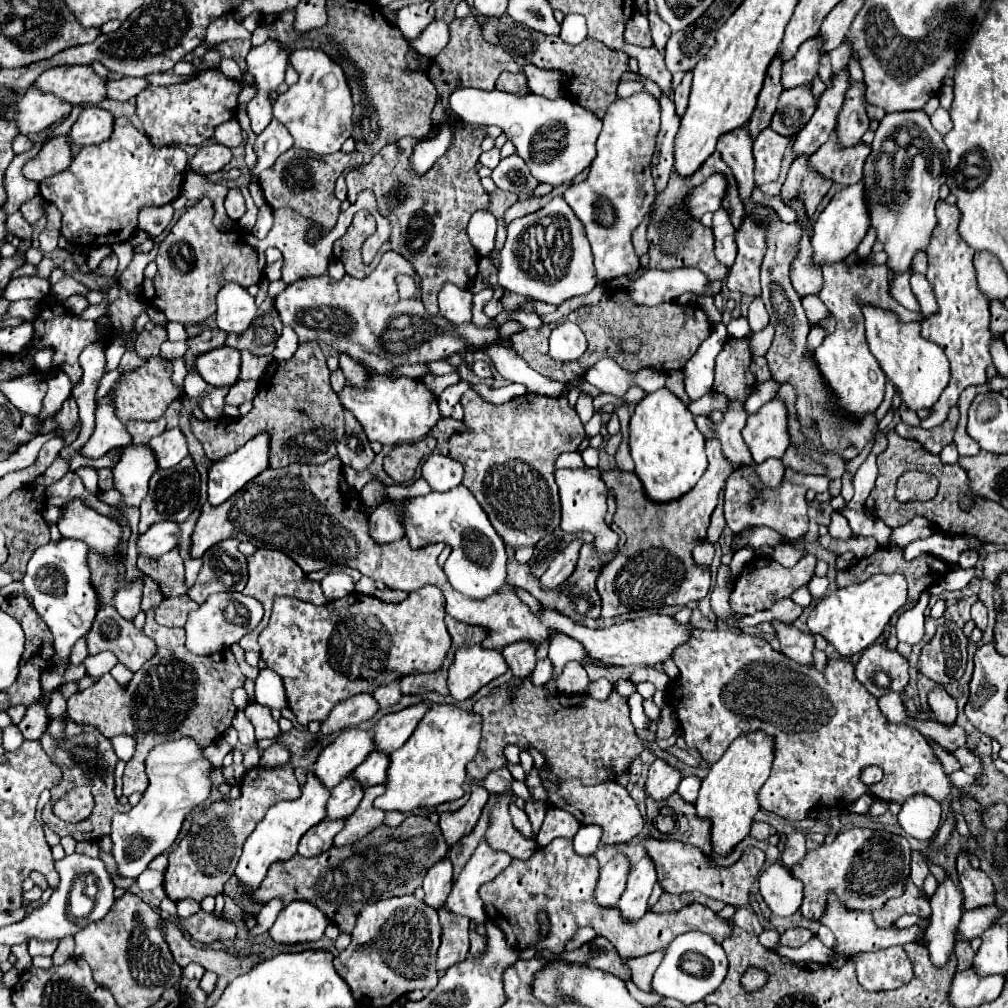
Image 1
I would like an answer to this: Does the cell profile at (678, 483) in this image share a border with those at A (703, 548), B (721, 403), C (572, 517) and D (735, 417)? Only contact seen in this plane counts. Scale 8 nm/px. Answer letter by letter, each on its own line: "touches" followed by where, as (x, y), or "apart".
A: apart
B: touches (690, 410)
C: apart
D: touches (697, 429)

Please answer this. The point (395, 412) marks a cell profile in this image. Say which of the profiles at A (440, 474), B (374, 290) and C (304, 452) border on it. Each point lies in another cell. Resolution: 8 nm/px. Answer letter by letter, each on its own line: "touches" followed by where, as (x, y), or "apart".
A: apart
B: touches (378, 370)
C: touches (340, 402)

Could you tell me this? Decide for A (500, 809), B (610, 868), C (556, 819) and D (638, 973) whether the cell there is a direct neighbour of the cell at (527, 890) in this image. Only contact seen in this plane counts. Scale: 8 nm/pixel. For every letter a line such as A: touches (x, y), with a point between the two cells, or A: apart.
A: touches (526, 858)
B: touches (594, 890)
C: touches (553, 839)
D: touches (642, 955)

